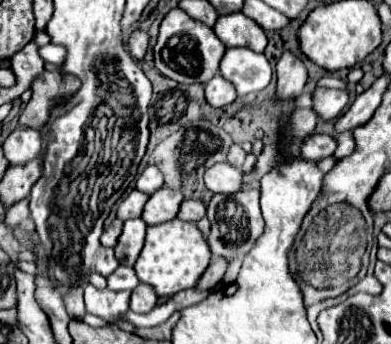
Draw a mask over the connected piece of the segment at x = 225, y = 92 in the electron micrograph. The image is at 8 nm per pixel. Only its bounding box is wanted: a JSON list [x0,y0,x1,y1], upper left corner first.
[206,75,236,107]

